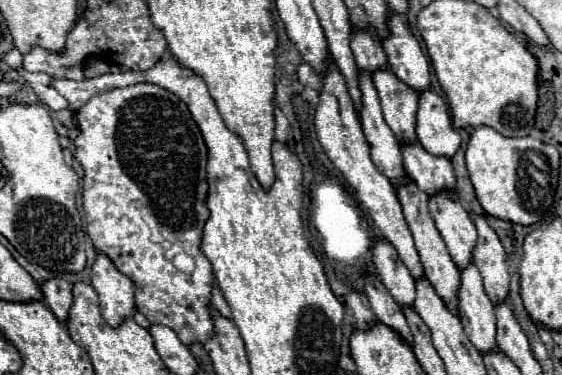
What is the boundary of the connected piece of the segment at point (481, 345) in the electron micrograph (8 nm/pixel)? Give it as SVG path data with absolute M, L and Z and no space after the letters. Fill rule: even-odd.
M473 262L461 270L461 286L457 290L457 298L459 318L469 340L479 352L495 350L495 310L483 290L483 280L479 278L479 270L475 270Z

